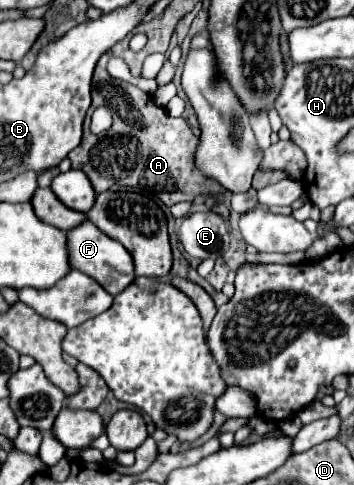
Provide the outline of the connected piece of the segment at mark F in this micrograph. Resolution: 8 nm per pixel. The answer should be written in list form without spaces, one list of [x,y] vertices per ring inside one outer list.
[[[84,221],[78,227],[68,229],[66,231],[66,243],[68,243],[70,267],[90,275],[92,279],[96,279],[110,295],[118,295],[124,287],[128,287],[136,279],[132,259],[130,259],[128,251],[124,251],[124,245],[116,243],[114,239],[108,239],[108,235],[104,235],[92,223]]]

